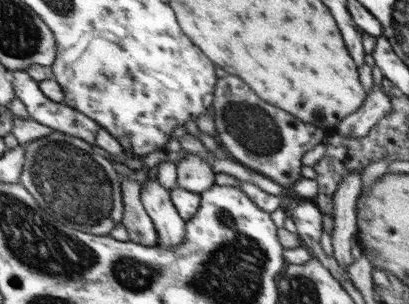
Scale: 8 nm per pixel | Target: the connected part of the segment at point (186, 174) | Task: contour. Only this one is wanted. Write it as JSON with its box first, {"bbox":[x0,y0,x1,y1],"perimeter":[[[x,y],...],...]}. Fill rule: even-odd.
{"bbox":[178,154,218,195],"perimeter":[[[189,154],[178,162],[180,186],[190,192],[203,195],[215,186],[218,173],[211,160],[204,160],[198,154]]]}

